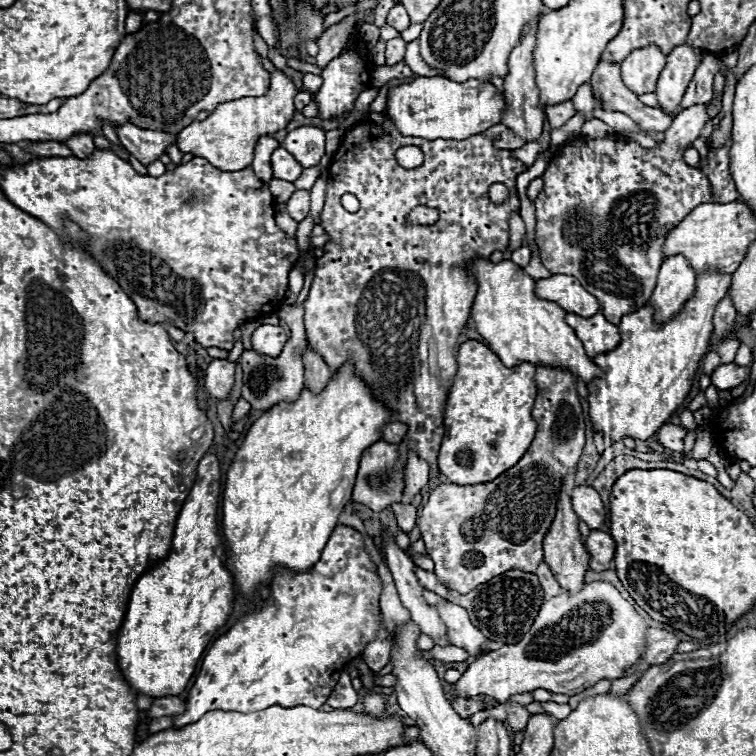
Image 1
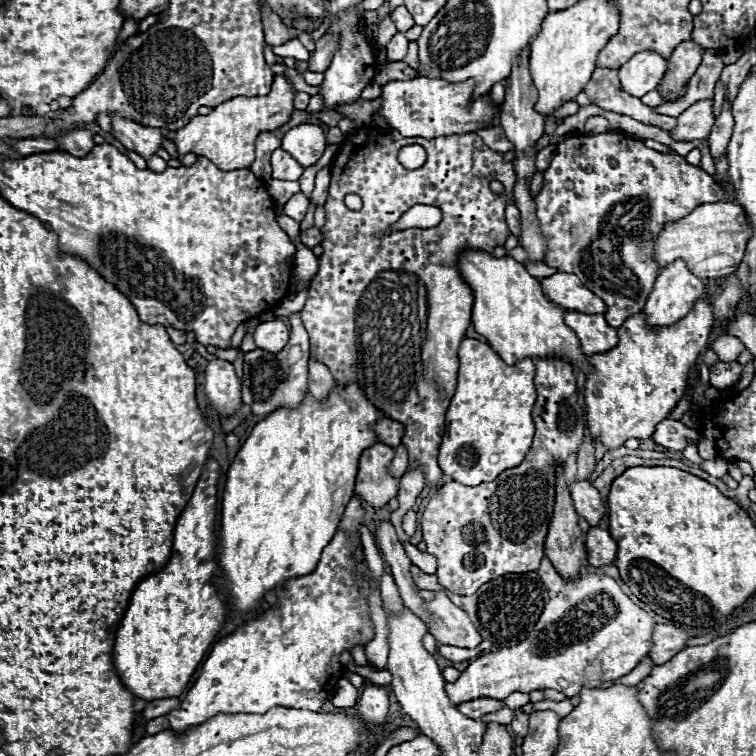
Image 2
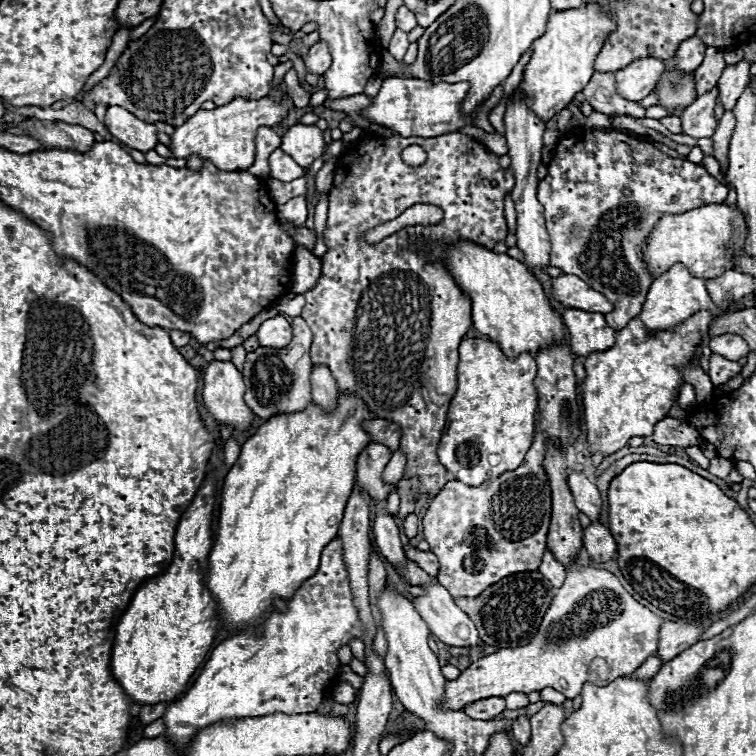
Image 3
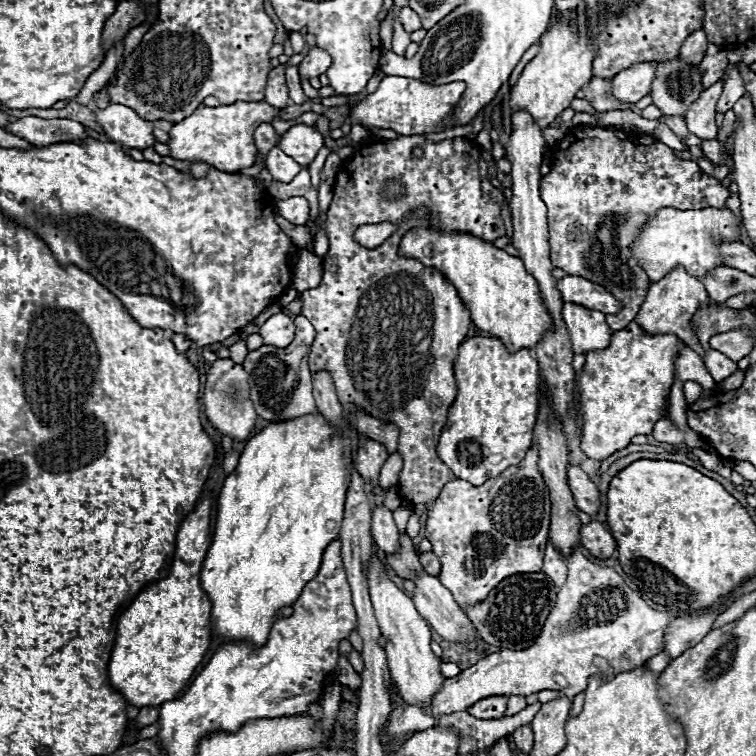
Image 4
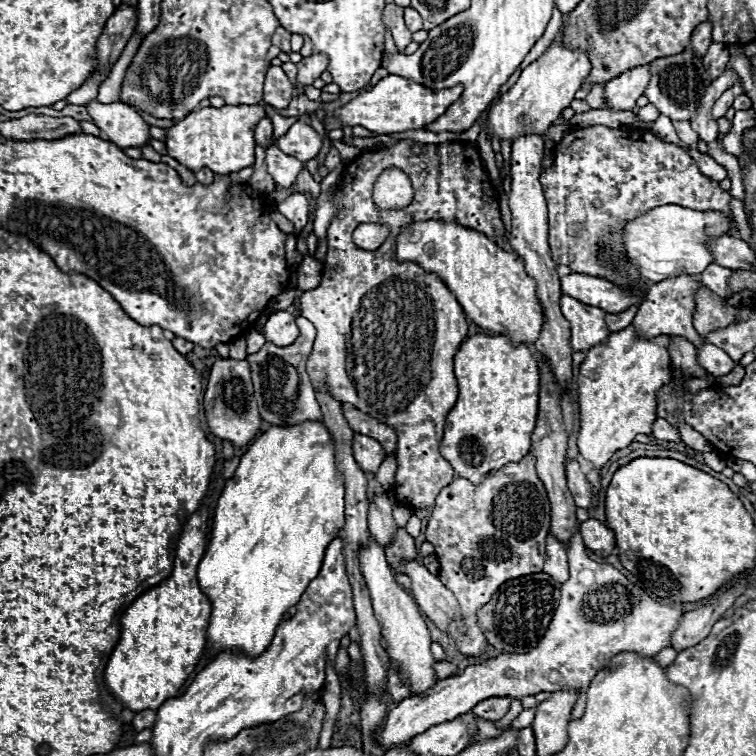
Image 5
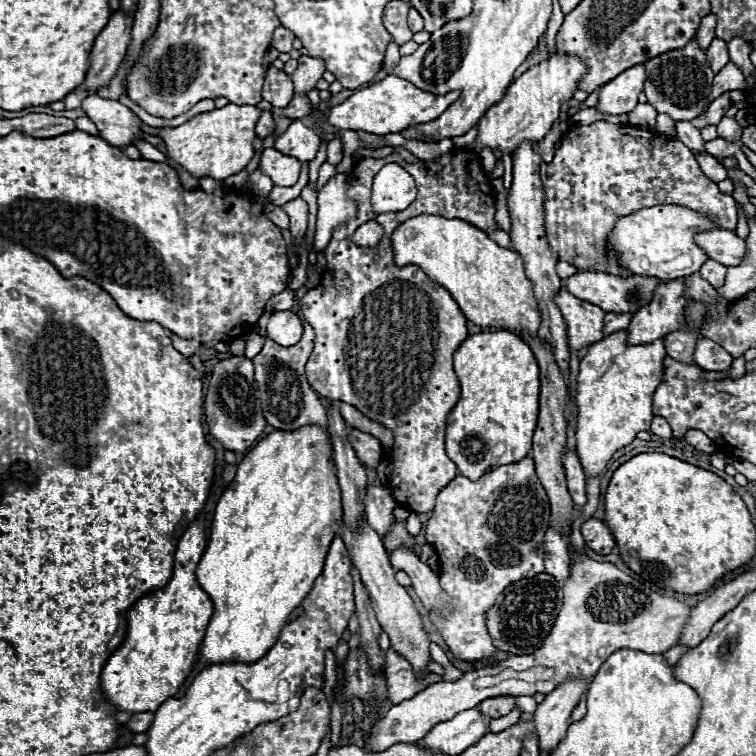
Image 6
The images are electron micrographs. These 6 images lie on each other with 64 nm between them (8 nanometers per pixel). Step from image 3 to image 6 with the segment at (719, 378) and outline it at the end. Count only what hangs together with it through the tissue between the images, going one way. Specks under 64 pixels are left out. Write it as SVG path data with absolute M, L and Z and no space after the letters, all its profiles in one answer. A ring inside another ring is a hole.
M700 338L696 344L696 352L694 352L694 360L700 368L704 370L712 370L712 372L724 372L730 368L732 364L732 356L718 346L716 342L708 340L708 338Z

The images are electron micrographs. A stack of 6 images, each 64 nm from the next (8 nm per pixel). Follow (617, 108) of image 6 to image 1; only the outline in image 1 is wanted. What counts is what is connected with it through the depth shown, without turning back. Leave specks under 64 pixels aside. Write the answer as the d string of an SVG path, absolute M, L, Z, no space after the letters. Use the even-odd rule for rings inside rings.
M656 44L632 50L622 62L622 80L634 94L656 90L656 80L666 66L666 54Z

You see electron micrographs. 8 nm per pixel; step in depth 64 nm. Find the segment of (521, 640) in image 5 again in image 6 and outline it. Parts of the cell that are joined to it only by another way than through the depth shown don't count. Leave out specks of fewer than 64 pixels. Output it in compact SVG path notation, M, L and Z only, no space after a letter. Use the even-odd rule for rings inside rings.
M538 574L534 578L524 578L514 584L510 584L502 592L502 600L494 604L486 612L486 630L498 650L504 650L508 654L524 656L536 652L544 638L548 636L562 604L562 584L548 576L548 574Z

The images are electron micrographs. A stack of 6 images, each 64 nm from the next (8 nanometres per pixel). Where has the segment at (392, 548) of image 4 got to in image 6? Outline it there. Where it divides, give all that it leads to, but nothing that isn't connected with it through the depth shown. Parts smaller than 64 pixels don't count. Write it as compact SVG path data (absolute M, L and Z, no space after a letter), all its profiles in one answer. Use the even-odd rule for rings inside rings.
M368 486L366 488L366 520L372 530L384 538L394 524L392 510L396 508L396 500L392 498L390 490L384 486Z

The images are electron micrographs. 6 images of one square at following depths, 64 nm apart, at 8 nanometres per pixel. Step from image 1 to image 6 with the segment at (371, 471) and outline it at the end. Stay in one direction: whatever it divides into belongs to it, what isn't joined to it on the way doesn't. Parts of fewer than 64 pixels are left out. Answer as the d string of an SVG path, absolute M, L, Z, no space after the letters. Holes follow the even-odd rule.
M352 430L350 432L350 442L354 446L354 452L358 456L358 460L366 466L366 468L376 468L382 460L382 446L380 442L370 436L370 434L364 434L360 430Z

